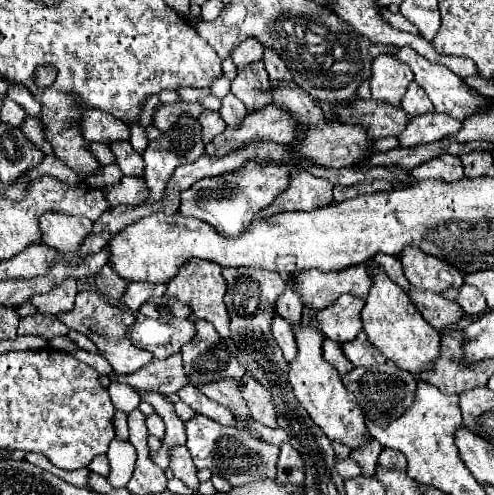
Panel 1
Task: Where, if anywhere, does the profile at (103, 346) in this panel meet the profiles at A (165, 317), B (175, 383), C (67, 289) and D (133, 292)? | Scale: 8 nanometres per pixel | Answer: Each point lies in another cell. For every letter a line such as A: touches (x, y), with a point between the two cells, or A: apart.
A: touches (133, 343)
B: touches (133, 371)
C: touches (72, 306)
D: touches (127, 309)

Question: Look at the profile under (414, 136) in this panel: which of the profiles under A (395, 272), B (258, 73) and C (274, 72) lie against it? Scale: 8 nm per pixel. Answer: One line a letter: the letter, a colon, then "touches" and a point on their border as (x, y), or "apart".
A: apart
B: apart
C: apart

